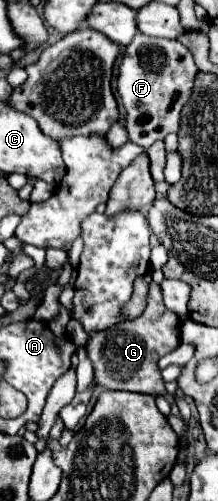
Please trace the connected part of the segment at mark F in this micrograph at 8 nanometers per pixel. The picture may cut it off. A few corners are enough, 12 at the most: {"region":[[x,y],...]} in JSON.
{"region":[[135,35],[117,91],[133,143],[179,131],[199,69],[179,41]]}

